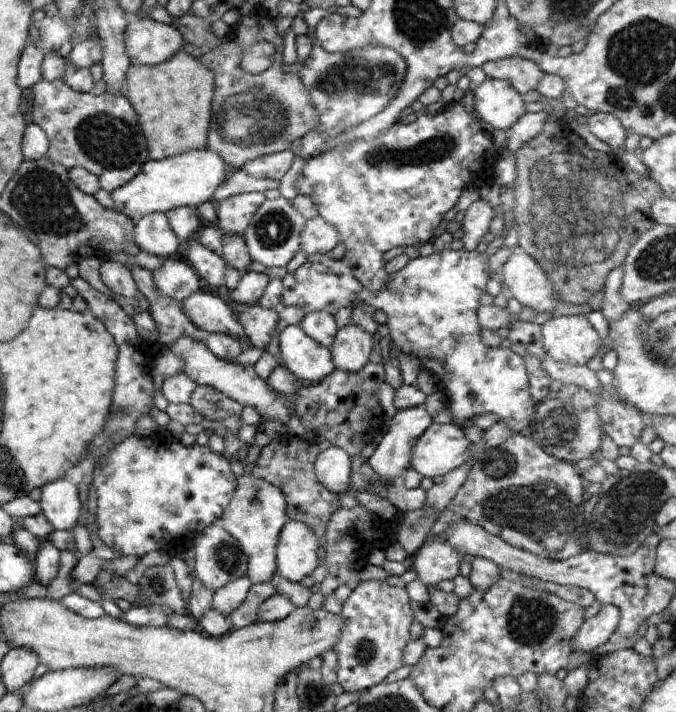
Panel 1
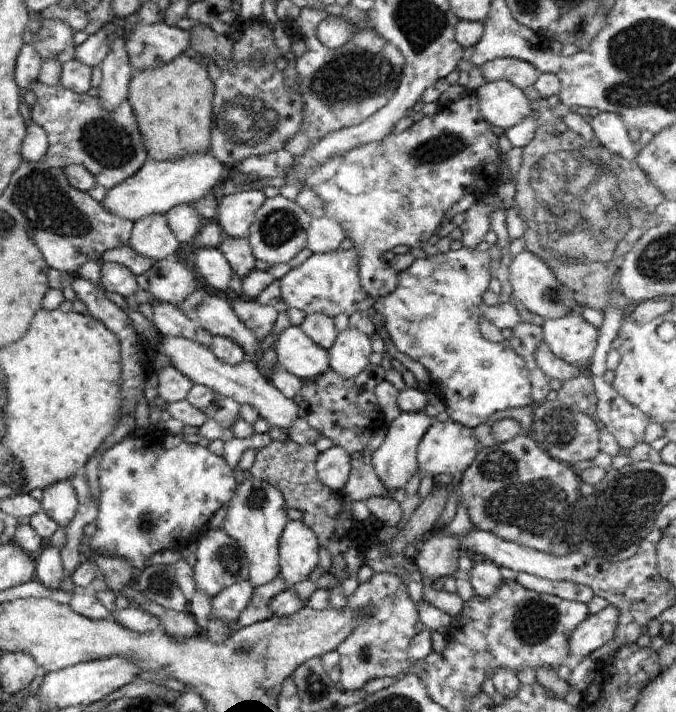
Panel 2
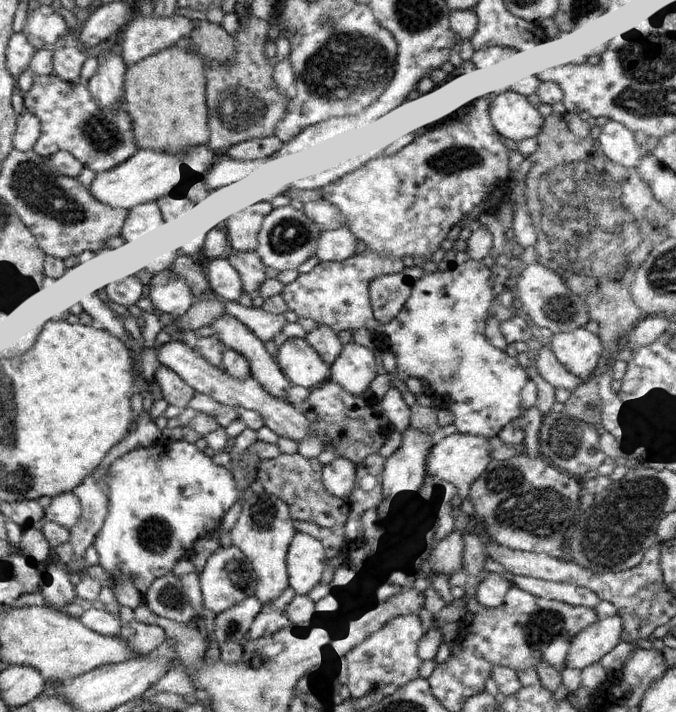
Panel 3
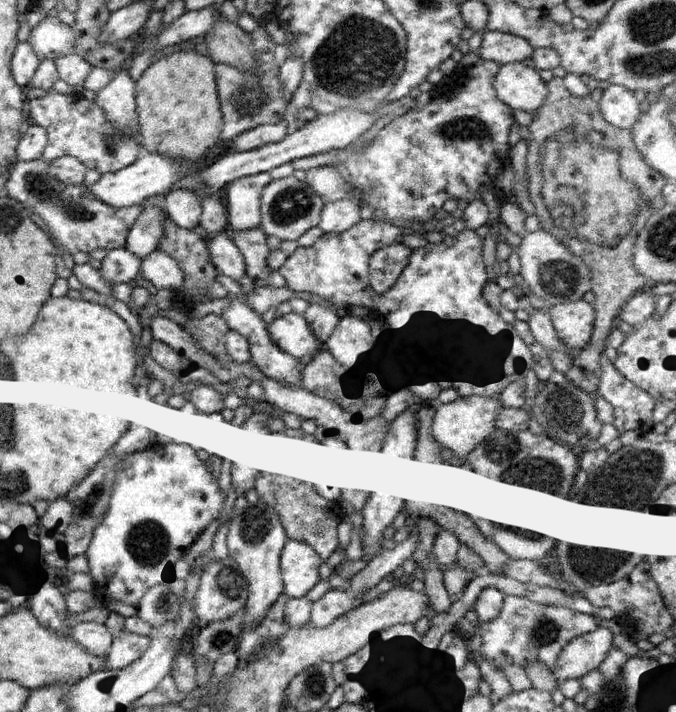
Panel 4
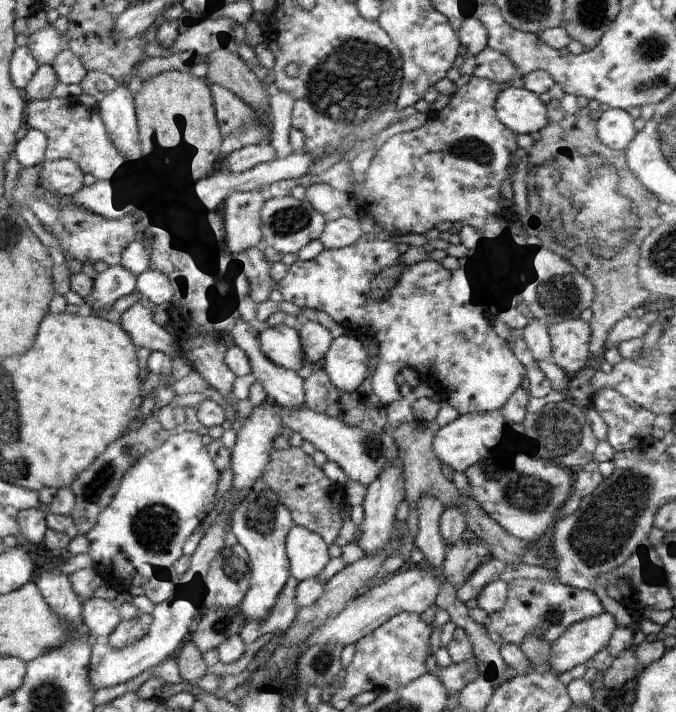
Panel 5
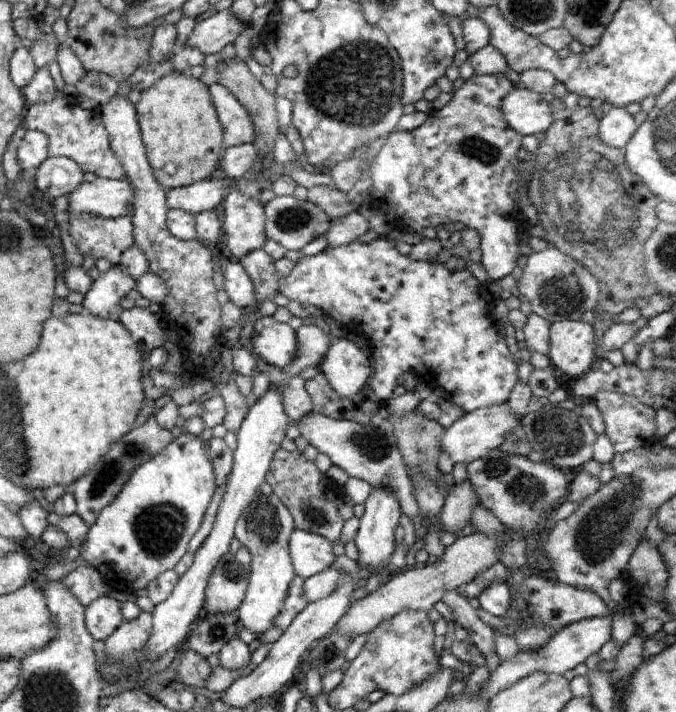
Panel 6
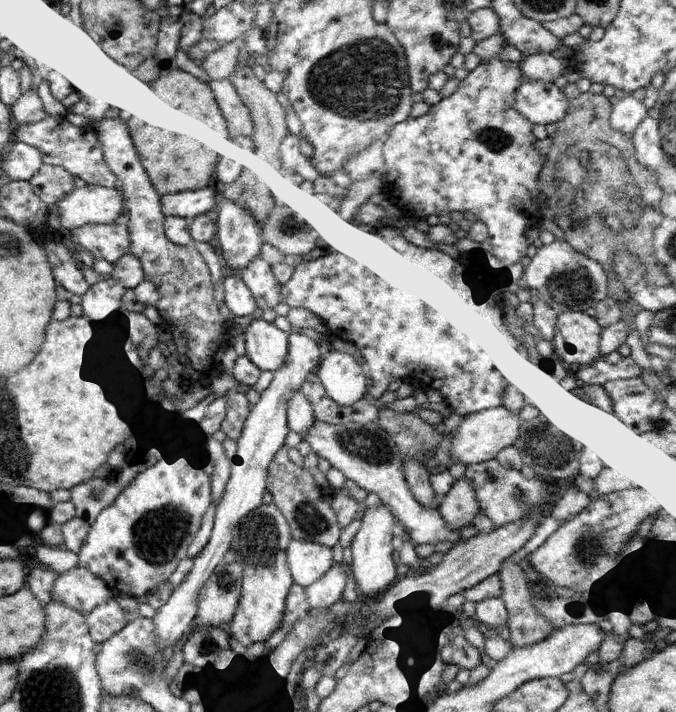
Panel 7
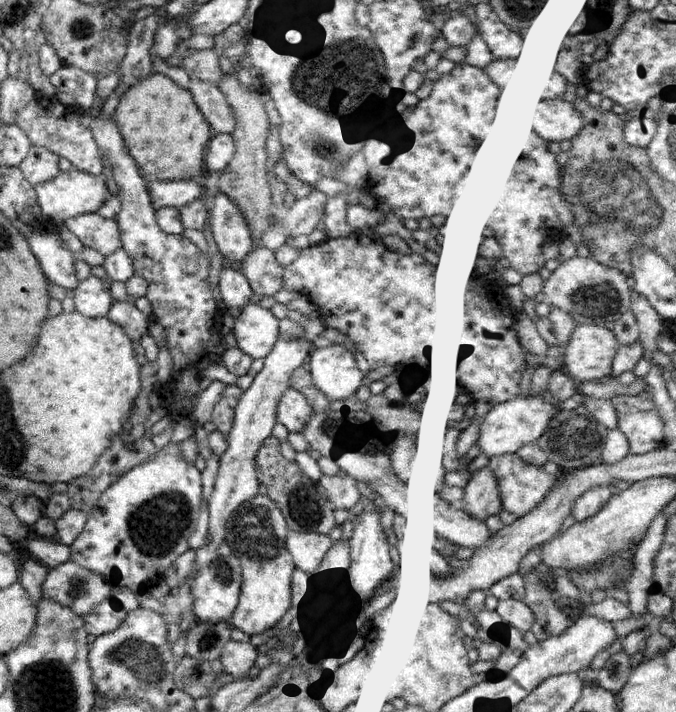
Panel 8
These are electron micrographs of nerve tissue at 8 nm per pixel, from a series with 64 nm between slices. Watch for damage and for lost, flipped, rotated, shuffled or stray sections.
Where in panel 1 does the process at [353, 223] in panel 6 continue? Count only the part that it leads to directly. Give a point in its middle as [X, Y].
[318, 237]

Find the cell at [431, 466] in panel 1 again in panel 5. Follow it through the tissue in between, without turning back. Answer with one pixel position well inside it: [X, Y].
[468, 440]

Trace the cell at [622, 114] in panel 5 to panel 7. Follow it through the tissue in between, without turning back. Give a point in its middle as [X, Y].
[627, 115]

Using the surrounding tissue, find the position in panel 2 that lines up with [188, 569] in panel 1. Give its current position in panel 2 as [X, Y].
[188, 569]

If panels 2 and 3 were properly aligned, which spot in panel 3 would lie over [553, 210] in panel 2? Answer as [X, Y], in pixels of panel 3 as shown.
[560, 224]

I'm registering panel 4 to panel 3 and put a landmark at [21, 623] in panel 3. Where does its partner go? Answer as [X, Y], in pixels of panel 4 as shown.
[10, 635]

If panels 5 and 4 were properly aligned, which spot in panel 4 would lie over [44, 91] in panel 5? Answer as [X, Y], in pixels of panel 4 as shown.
[45, 88]

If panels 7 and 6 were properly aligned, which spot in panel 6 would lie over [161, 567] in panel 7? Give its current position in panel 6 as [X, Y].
[165, 561]

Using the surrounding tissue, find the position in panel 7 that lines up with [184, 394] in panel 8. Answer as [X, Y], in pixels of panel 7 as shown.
[196, 404]

